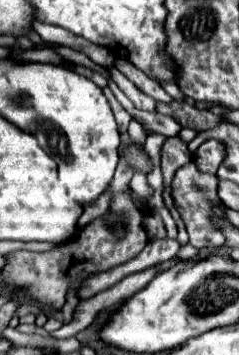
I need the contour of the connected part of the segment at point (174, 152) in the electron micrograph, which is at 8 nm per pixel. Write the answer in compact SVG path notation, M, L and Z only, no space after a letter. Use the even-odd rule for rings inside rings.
M165 138L163 146L161 146L161 174L163 174L163 202L165 206L169 208L171 216L175 218L178 227L177 240L181 245L186 245L189 243L188 233L185 229L181 214L175 206L175 200L173 200L173 178L175 178L175 172L189 164L191 162L191 152L187 148L185 142L181 142L179 138Z

